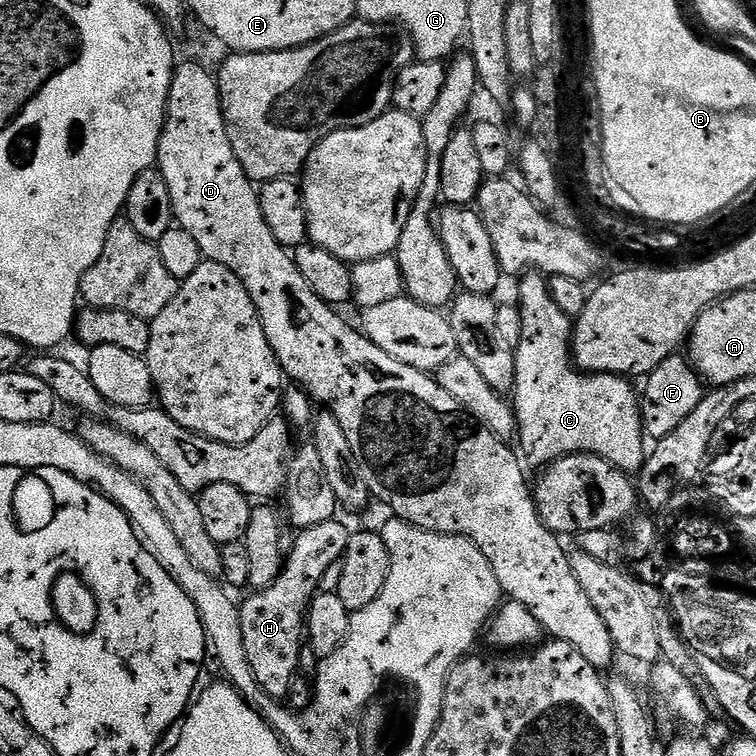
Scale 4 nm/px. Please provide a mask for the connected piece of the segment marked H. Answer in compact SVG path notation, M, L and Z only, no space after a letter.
M339 519L330 522L318 522L318 526L310 526L309 528L301 528L295 533L296 541L287 549L284 557L284 566L280 573L276 576L276 581L269 588L261 588L253 591L252 596L248 596L244 600L244 605L239 605L238 622L242 626L242 646L246 646L246 658L250 662L250 670L254 674L254 678L258 682L258 686L262 686L262 690L266 690L266 694L270 694L276 701L283 701L284 695L292 688L292 683L296 680L296 671L300 668L300 647L303 649L306 644L306 617L308 608L312 604L312 599L316 593L321 591L324 575L328 571L335 569L340 561L344 558L346 550L346 542L350 535L350 528L340 524Z

